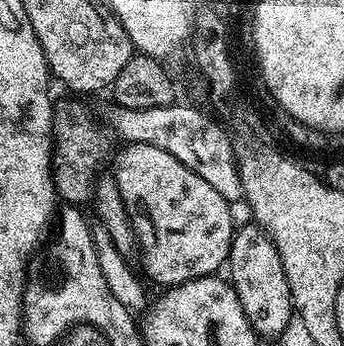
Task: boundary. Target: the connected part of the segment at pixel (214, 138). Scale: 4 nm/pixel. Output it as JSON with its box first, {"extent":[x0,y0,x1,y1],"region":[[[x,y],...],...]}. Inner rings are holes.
{"extent":[107,103,243,203],"region":[[[176,103],[165,107],[115,107],[112,110],[107,121],[112,131],[120,137],[120,142],[161,147],[161,151],[169,151],[173,159],[185,163],[189,171],[201,175],[201,179],[205,179],[205,183],[209,183],[209,187],[213,187],[213,191],[217,191],[217,195],[224,197],[228,203],[243,201],[238,162],[228,132],[212,116],[206,117],[202,108],[191,103]]]}

